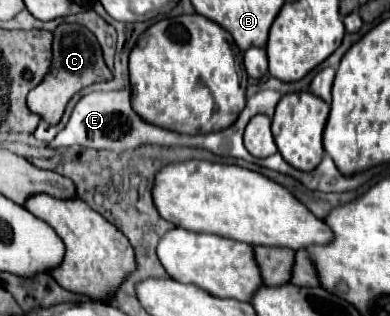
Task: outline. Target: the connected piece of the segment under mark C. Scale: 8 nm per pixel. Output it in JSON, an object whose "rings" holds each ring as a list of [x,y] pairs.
{"rings":[[[59,24],[53,32],[53,60],[47,76],[41,80],[37,88],[33,88],[27,96],[27,106],[31,112],[39,114],[47,124],[57,124],[65,112],[67,102],[85,86],[95,82],[111,80],[111,72],[105,66],[101,48],[97,38],[81,24]]]}

